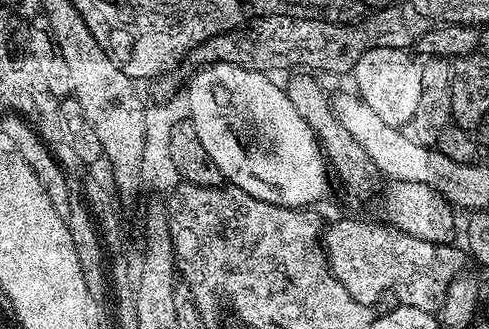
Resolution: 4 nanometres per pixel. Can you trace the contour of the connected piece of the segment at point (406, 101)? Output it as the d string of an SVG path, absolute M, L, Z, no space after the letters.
M368 49L360 61L356 61L352 74L358 86L357 96L363 99L368 109L373 109L379 117L388 121L388 125L399 129L405 128L410 118L416 113L416 105L420 101L421 66L409 50L400 49Z

